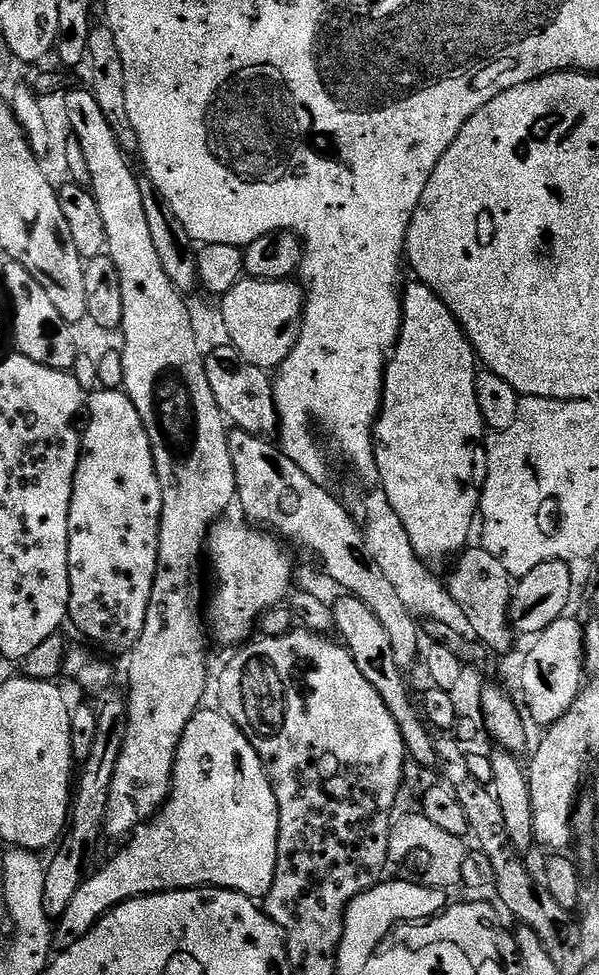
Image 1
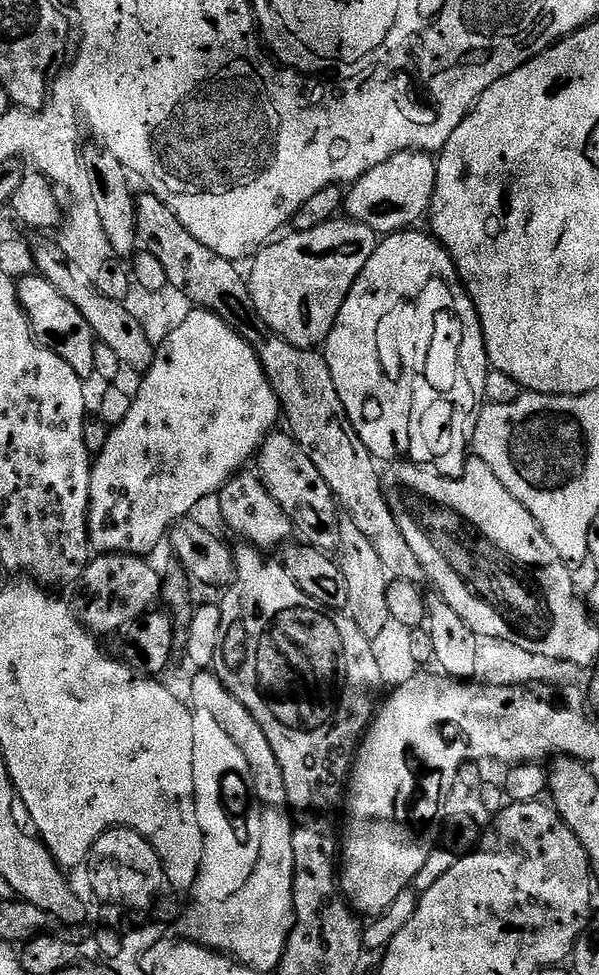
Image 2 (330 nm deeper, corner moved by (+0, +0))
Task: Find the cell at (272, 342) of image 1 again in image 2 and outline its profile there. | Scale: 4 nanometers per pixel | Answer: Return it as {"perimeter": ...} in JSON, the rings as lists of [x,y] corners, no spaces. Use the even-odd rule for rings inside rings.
{"perimeter":[[[333,218],[322,226],[314,226],[314,230],[302,230],[301,232],[292,230],[289,231],[289,233],[289,236],[281,235],[279,238],[273,239],[271,242],[263,245],[263,247],[251,257],[250,265],[252,264],[252,269],[246,272],[246,283],[248,285],[248,293],[252,299],[252,304],[256,308],[256,313],[259,314],[261,320],[266,322],[266,326],[271,332],[276,333],[280,339],[284,340],[287,344],[293,344],[296,348],[312,350],[317,346],[323,345],[324,339],[330,334],[330,330],[338,318],[338,310],[342,310],[342,302],[346,302],[346,294],[350,294],[350,290],[354,286],[358,274],[362,274],[366,262],[370,262],[370,254],[374,254],[378,243],[378,233],[370,226],[360,224],[356,220],[349,220],[347,218]]]}

